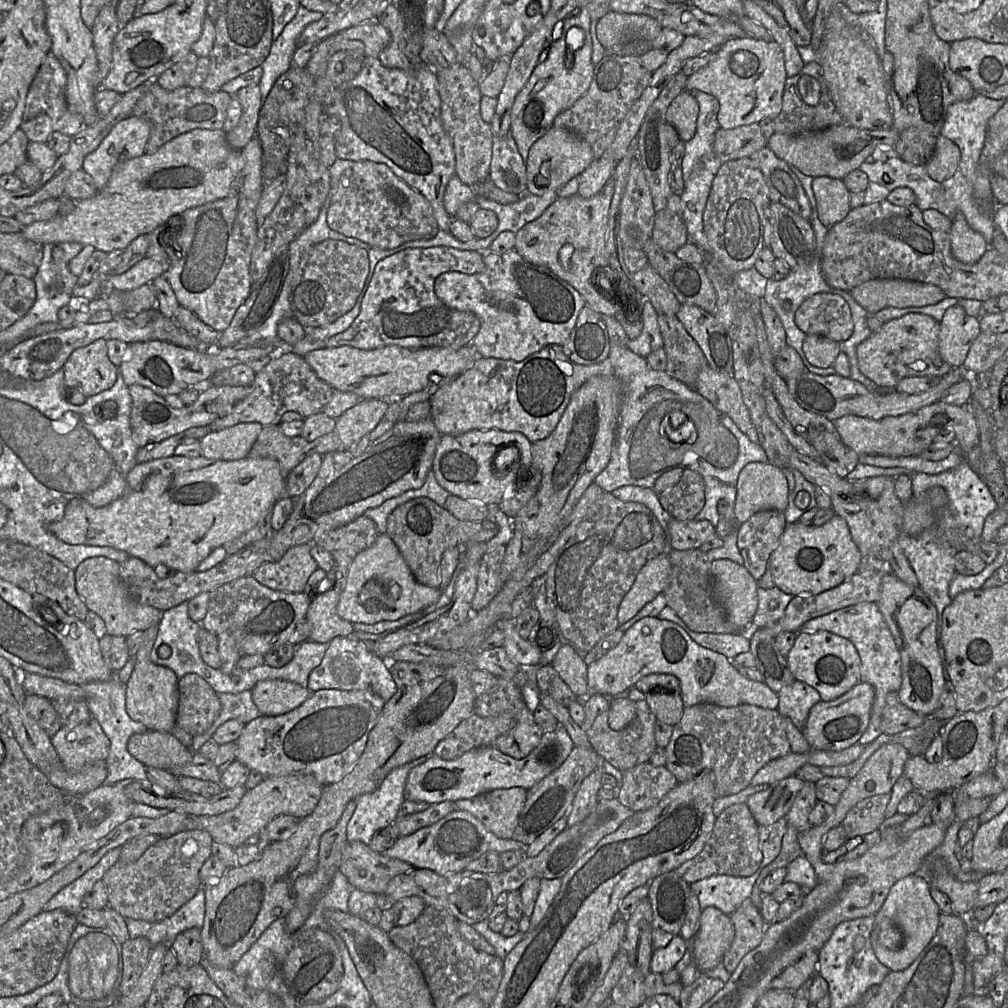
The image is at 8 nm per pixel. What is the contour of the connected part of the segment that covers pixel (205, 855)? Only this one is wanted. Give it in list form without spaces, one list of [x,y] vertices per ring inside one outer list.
[[[185,829],[168,837],[161,837],[135,861],[119,862],[112,865],[103,875],[108,893],[108,906],[124,918],[157,922],[172,915],[202,888],[199,872],[203,863],[212,856],[210,834],[202,829]]]

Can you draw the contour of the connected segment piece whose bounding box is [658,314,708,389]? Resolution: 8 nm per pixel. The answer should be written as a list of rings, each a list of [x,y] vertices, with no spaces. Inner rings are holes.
[[[659,314],[658,324],[667,355],[666,373],[695,389],[699,372],[708,365],[704,353],[676,315]]]

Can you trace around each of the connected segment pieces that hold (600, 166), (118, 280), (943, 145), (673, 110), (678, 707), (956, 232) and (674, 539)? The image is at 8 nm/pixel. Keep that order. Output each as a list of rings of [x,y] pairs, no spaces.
[[[612,157],[593,159],[591,164],[579,175],[577,194],[590,198],[597,194],[607,181],[611,179],[617,162]]]
[[[144,257],[128,271],[122,274],[109,274],[107,282],[114,290],[133,290],[152,282],[155,278],[165,275],[168,263],[161,263],[153,258]]]
[[[938,135],[934,152],[925,165],[927,173],[935,181],[945,181],[955,174],[960,159],[959,147],[950,139]]]
[[[684,90],[671,103],[666,113],[666,120],[676,128],[680,139],[688,142],[697,132],[699,112],[700,107],[696,97]]]
[[[661,690],[646,693],[646,701],[658,721],[676,725],[684,711],[679,690]]]
[[[961,213],[952,220],[949,234],[953,256],[965,264],[976,263],[990,247],[984,237],[968,225]]]
[[[671,519],[668,530],[670,546],[677,550],[699,548],[704,542],[717,536],[716,528],[707,520]]]

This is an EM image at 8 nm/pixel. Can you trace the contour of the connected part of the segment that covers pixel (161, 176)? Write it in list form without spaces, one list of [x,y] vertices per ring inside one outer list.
[[[194,129],[181,134],[161,146],[153,154],[144,154],[119,162],[112,170],[105,187],[91,198],[79,200],[67,215],[56,215],[50,220],[36,221],[24,227],[21,233],[29,240],[44,244],[77,242],[91,245],[109,253],[124,250],[137,237],[149,234],[170,217],[184,211],[225,198],[229,195],[244,161],[240,150],[229,146],[222,129]]]

